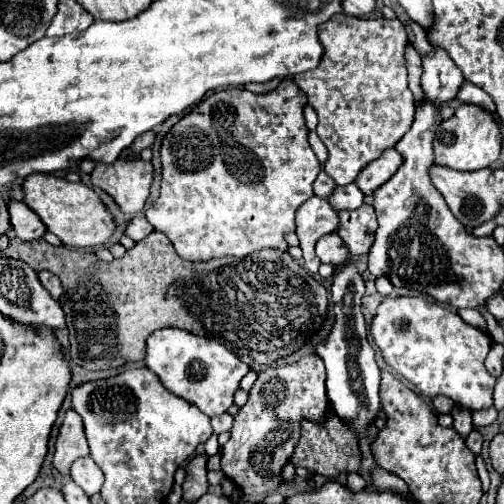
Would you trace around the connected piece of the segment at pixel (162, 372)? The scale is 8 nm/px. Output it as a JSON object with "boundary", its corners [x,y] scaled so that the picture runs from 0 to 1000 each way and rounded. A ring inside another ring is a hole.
{"boundary":[[[343,649],[315,653],[292,673],[288,720],[319,752],[331,776],[391,804],[415,827],[438,823],[462,804],[462,780],[494,736],[494,724],[438,681]]]}

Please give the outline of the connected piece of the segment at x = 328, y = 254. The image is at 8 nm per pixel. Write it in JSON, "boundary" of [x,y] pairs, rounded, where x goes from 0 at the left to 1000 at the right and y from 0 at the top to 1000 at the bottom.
{"boundary":[[[657,462],[657,466],[641,466],[629,478],[629,510],[637,514],[637,522],[677,526],[692,510],[692,498],[688,498],[685,482],[673,474],[673,466]]]}

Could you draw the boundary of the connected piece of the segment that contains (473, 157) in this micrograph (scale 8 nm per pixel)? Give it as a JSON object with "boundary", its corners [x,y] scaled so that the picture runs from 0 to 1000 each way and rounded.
{"boundary":[[[915,208],[907,212],[895,236],[871,248],[859,296],[863,296],[863,323],[871,327],[887,327],[907,339],[962,335],[994,308],[994,256],[982,240],[982,228],[958,216],[954,208]]]}

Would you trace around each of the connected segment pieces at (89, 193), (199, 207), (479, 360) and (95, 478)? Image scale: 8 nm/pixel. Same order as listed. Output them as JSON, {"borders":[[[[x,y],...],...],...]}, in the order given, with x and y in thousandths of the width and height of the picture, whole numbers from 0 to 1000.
{"borders":[[[[62,343],[62,351],[46,359],[46,387],[46,403],[77,427],[93,458],[109,462],[125,478],[125,486],[153,494],[192,490],[212,482],[228,458],[228,438],[220,423],[208,415],[192,383],[165,363],[141,363],[93,343]]],[[[562,157],[550,177],[510,188],[478,173],[454,173],[446,181],[427,181],[415,192],[407,192],[379,224],[371,224],[355,244],[347,244],[319,284],[319,379],[315,395],[288,419],[292,438],[319,462],[331,466],[331,474],[343,482],[355,510],[367,518],[419,518],[435,510],[490,510],[502,498],[514,494],[562,494],[569,498],[569,482],[562,474],[565,462],[585,458],[585,419],[621,387],[621,359],[629,355],[637,339],[637,323],[629,319],[617,288],[613,288],[613,260],[605,252],[601,212],[609,208],[609,188],[585,169],[581,157]]],[[[837,585],[768,587],[748,609],[732,657],[764,720],[815,756],[835,784],[883,784],[935,815],[978,804],[982,752],[958,724],[974,692],[974,669],[927,645],[907,617],[851,601]]],[[[161,907],[141,923],[141,950],[181,986],[200,974],[204,935],[196,931],[196,923],[188,923],[181,907]]]]}

